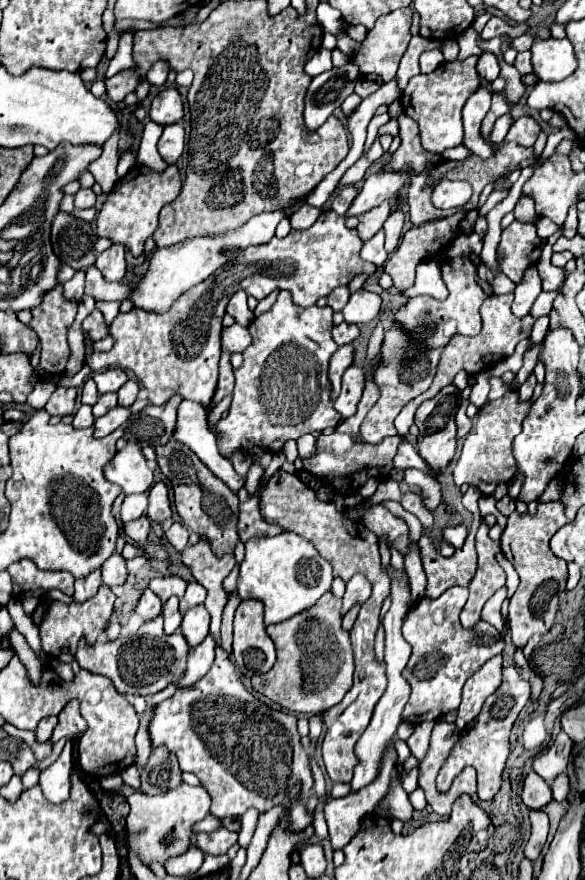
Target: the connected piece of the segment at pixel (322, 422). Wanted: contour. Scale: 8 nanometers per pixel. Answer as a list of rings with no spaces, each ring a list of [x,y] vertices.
[[[280,292],[272,310],[252,320],[250,334],[252,344],[242,352],[244,364],[236,370],[236,386],[228,416],[224,416],[216,426],[216,436],[220,436],[218,448],[222,456],[228,458],[228,454],[232,454],[234,450],[248,452],[254,446],[264,446],[270,452],[280,452],[286,440],[296,440],[304,434],[314,434],[338,426],[340,416],[338,412],[334,412],[334,400],[330,396],[328,380],[328,362],[338,350],[332,338],[332,308],[302,308],[294,304],[290,292]]]

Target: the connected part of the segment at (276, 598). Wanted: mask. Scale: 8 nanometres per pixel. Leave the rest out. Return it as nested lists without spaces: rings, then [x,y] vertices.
[[[284,532],[268,538],[252,538],[246,542],[246,558],[240,564],[238,596],[242,600],[256,598],[264,602],[264,622],[278,624],[284,622],[316,604],[316,600],[330,592],[332,586],[332,566],[322,560],[314,546],[298,534]]]

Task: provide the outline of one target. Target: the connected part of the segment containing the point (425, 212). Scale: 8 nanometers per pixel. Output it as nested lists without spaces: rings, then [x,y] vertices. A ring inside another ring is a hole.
[[[414,176],[408,188],[408,204],[410,221],[414,226],[426,224],[430,220],[440,220],[450,214],[450,210],[438,210],[430,202],[430,190],[426,188],[426,176]]]

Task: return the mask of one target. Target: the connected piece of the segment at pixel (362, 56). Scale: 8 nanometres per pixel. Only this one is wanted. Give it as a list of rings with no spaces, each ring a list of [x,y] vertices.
[[[400,8],[396,12],[390,12],[382,18],[378,18],[376,26],[368,32],[366,40],[362,42],[360,52],[356,54],[356,64],[360,66],[362,74],[380,74],[384,78],[384,82],[394,80],[400,58],[404,56],[408,44],[410,44],[410,26],[412,26],[412,8]]]

